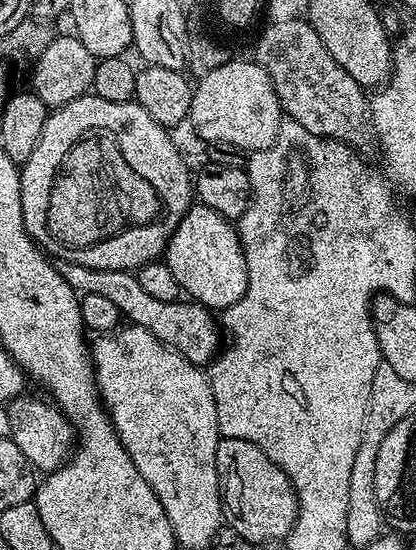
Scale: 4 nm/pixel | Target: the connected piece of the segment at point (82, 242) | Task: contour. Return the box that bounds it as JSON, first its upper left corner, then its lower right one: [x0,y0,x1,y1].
[19,93,193,272]

